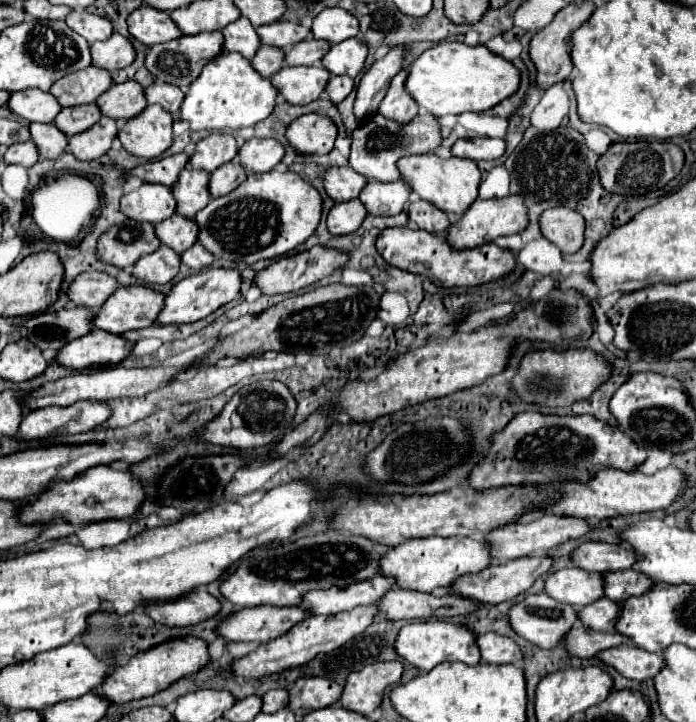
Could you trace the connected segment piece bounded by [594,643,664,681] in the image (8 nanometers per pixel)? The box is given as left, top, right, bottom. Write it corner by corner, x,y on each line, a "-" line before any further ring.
630,643
596,653
594,659
614,667
620,675
634,681
644,681
648,677
654,677
664,667
664,659
660,655
646,653
642,649
632,647

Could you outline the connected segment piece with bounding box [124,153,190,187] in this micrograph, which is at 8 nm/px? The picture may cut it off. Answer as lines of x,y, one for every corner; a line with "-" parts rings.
178,153
178,155
172,155
172,157
150,161
146,165
138,165
136,169
132,169
132,171
128,171
124,175
126,175
126,179
138,177
144,183
148,181
148,183
160,183
160,185
172,187
174,181
178,179
178,173
188,163
188,157
190,157
188,153

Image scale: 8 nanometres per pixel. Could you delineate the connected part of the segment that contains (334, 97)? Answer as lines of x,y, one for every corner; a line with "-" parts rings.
330,77
328,85
326,85
326,93
330,97
332,103
340,103
346,99
346,95
354,89
354,81
350,77

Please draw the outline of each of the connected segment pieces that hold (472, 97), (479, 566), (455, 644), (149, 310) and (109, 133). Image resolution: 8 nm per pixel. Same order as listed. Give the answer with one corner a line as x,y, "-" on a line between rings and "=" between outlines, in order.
438,43
426,49
410,65
404,83
412,99
436,117
460,115
464,111
482,113
510,97
518,85
520,73
510,61
490,53
484,45
468,47
466,43
=
424,537
424,539
410,539
404,541
402,545
384,549
378,561
378,575
394,579
396,587
400,589
432,593
436,587
452,585
462,573
482,571
490,563
492,557
490,549
486,549
486,541
470,537
=
424,621
424,623
410,623
400,629
396,643
396,653
406,659
410,665
430,671
438,663
444,661
462,661
466,665
478,665
480,663
480,651
476,645
476,637
458,623
446,623
446,621
=
144,285
118,287
92,317
92,329
120,335
124,331
150,327
164,305
162,301
162,293
156,293
=
102,117
90,129
68,137
68,149
76,159
92,161
102,157
110,149
116,135
118,135
116,121
110,117

